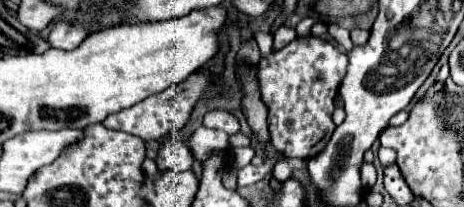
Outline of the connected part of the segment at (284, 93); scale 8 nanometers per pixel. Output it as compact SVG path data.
M295 37L287 47L283 47L277 53L271 53L259 61L259 93L261 99L269 111L267 125L269 125L269 135L273 147L283 155L283 157L297 157L297 159L311 159L321 149L325 149L327 141L331 139L331 133L335 131L335 123L331 119L333 109L335 109L335 97L341 85L341 79L345 77L347 69L347 55L341 53L335 45L319 39L319 37Z

